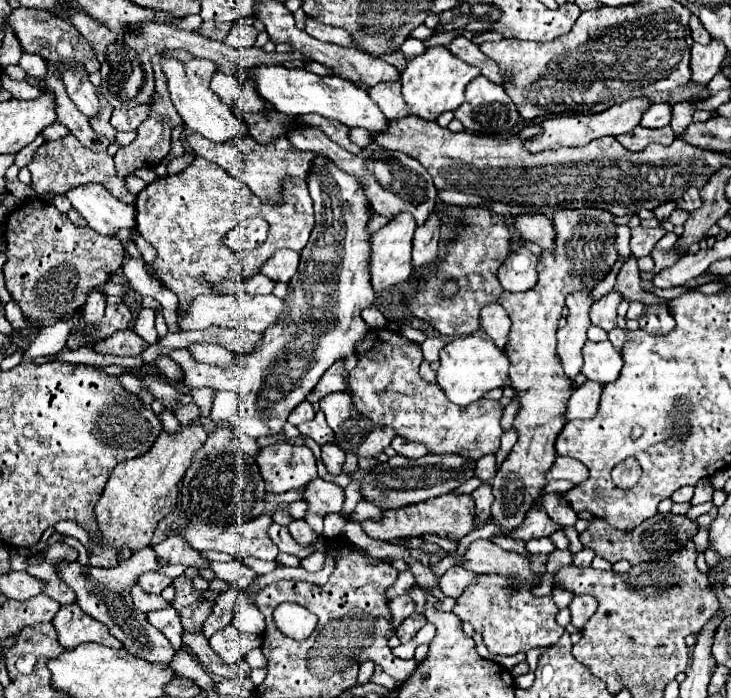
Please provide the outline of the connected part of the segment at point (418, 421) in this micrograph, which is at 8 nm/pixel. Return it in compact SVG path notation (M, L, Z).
M382 327L382 329L368 331L368 335L356 345L356 355L358 355L358 365L348 375L348 389L352 391L352 401L356 409L368 419L372 419L376 425L392 425L396 433L406 437L408 441L424 443L424 447L428 447L428 453L432 455L452 453L470 461L478 461L482 455L494 453L500 447L500 437L502 437L500 419L502 419L504 405L500 401L478 399L468 407L456 407L452 401L448 401L448 397L440 391L436 383L434 385L426 383L418 375L418 367L422 363L420 345L408 341L396 331Z

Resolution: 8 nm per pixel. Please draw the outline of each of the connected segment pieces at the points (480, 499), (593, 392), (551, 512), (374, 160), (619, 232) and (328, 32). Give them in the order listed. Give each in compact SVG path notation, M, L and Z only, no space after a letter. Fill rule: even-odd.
M484 483L480 485L476 491L472 491L474 503L476 503L476 519L478 523L482 523L484 519L490 517L490 507L494 503L494 495L492 495L492 485Z
M586 381L584 385L578 385L568 401L568 419L592 419L598 409L602 385L596 381Z
M544 495L544 509L546 509L548 517L554 523L558 523L562 529L572 527L578 521L572 507L560 495Z
M310 127L296 129L288 137L296 149L310 151L314 155L324 155L326 159L336 163L336 167L340 167L342 171L356 175L356 179L360 179L360 183L364 183L364 193L366 193L372 209L378 215L394 219L400 213L410 213L416 219L416 227L420 227L420 223L428 221L428 215L432 215L432 211L436 207L438 189L434 187L428 171L410 155L396 153L396 151L384 151L384 147L376 147L374 141L372 141L372 145L364 147L360 151L360 155L352 155L350 151L342 149L338 143L330 141L322 131L310 129Z
M618 227L616 229L616 249L618 249L618 255L620 257L628 257L630 255L630 227Z
M308 19L304 31L306 33L312 33L320 41L330 41L330 43L346 45L346 47L356 47L354 41L352 41L352 37L344 29L340 29L340 27L332 27L332 25L324 25L324 23L318 23L318 21Z

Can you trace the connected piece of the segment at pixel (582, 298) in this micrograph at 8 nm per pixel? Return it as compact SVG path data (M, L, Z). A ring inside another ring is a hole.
M588 289L578 291L574 295L568 295L566 307L570 309L570 315L566 317L566 327L558 329L558 357L562 361L562 367L570 379L576 377L576 373L582 369L582 347L586 343L586 329L590 325L588 311L592 301L588 299Z

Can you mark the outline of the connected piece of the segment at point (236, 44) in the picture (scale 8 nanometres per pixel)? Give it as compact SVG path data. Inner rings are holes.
M236 21L232 31L224 37L224 45L228 47L234 47L234 49L248 49L248 47L254 47L256 43L256 29L252 25L246 25L246 23L240 23Z

